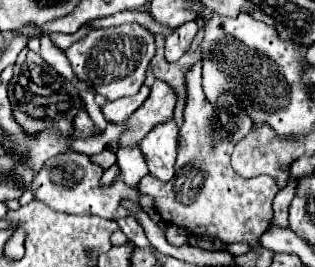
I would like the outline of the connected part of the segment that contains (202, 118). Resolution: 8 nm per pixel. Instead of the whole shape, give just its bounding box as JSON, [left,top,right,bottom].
[138,64,278,250]

